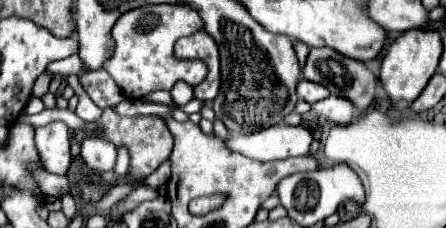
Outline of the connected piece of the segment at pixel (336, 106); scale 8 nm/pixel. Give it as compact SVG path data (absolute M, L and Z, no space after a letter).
M335 95L327 97L325 101L313 103L313 109L311 111L317 117L329 119L329 121L333 121L337 125L347 125L353 119L353 115L355 115L353 105L349 105L349 101L343 101L341 97L335 97Z

